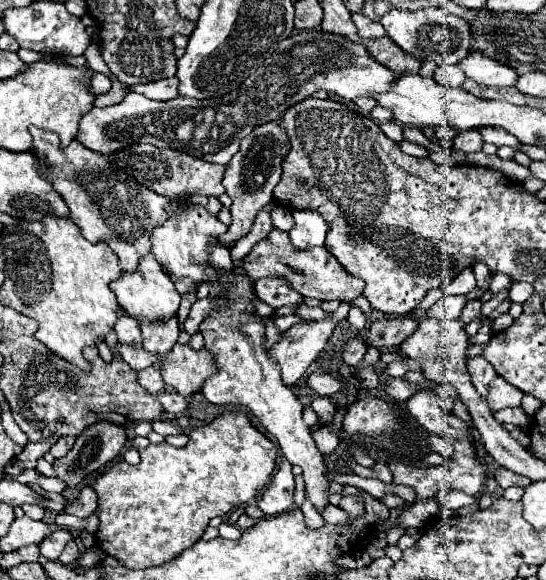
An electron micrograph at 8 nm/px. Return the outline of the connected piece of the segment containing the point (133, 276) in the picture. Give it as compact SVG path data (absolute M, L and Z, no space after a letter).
M152 252L148 256L140 258L136 272L122 272L120 278L116 278L110 284L110 288L116 294L118 304L122 308L126 308L132 316L148 320L148 322L166 320L166 318L174 316L180 306L180 294L176 292L172 280L168 280L168 276L164 276L164 270L160 268L160 264L156 264L156 258L152 256Z

